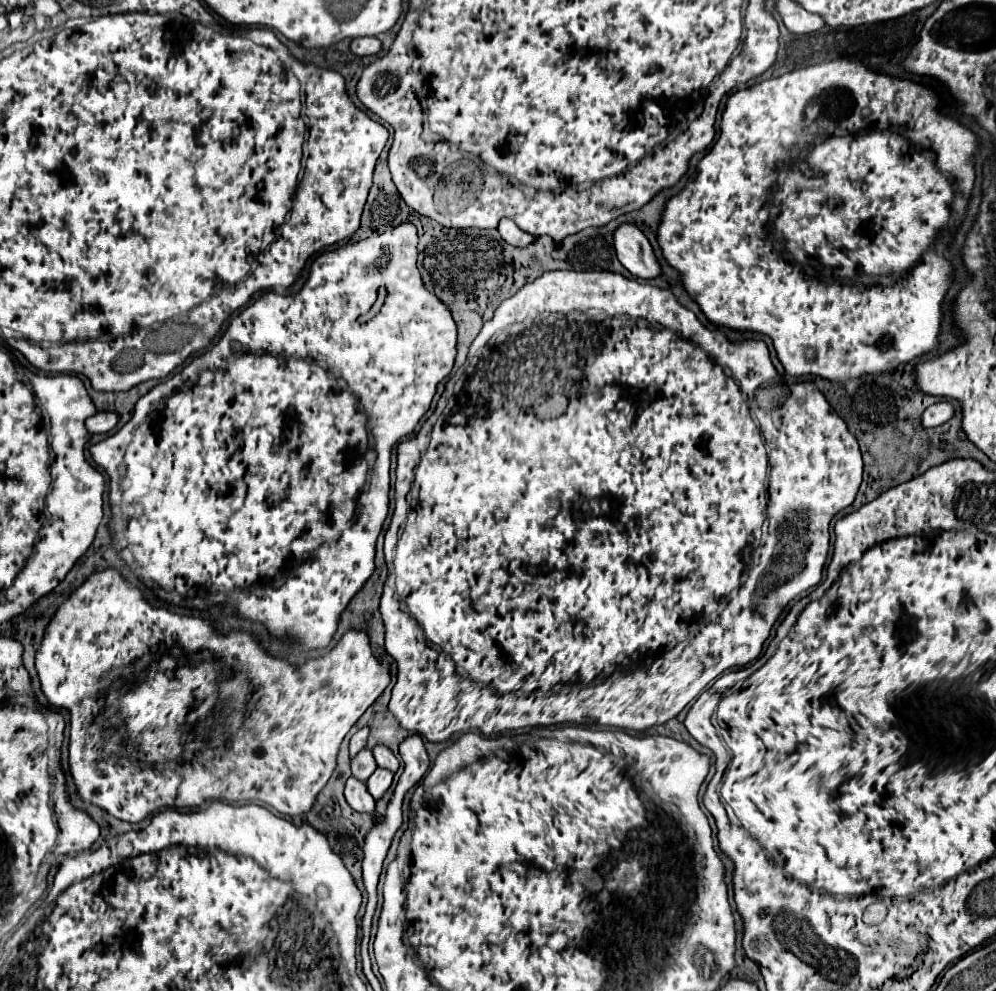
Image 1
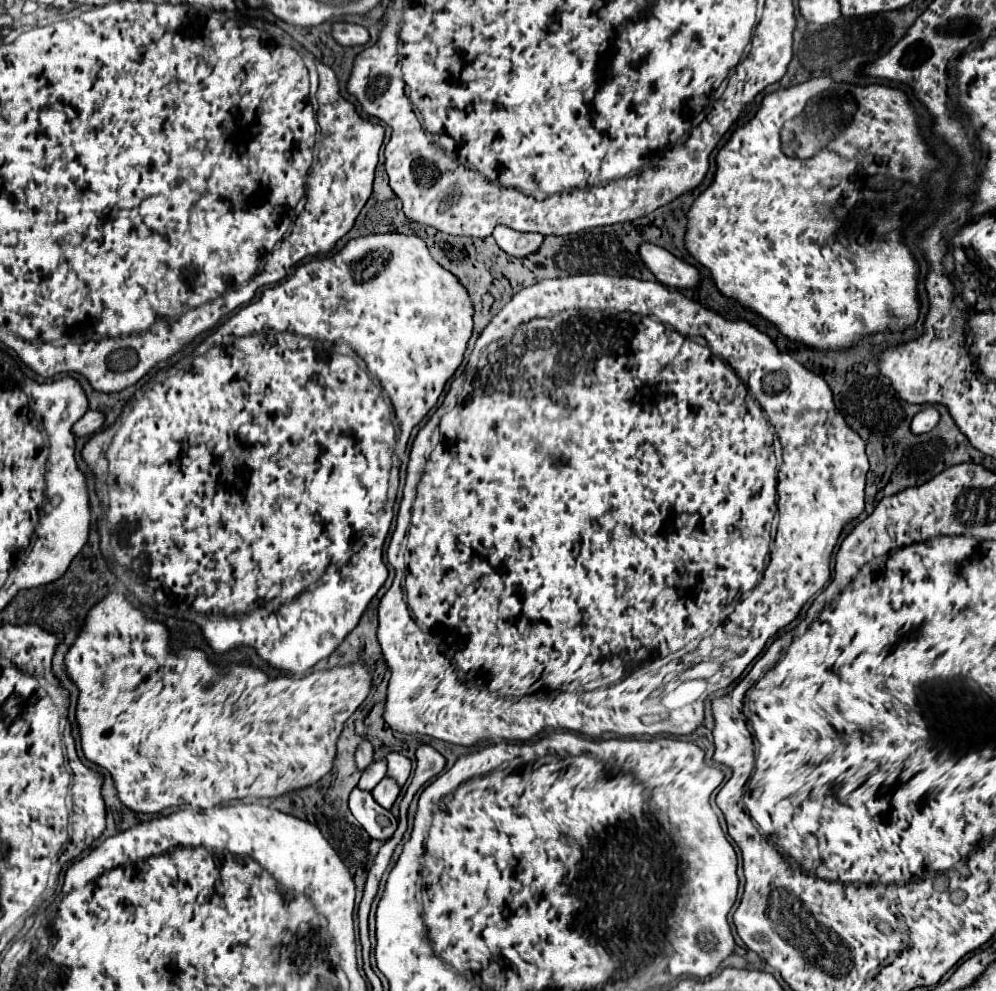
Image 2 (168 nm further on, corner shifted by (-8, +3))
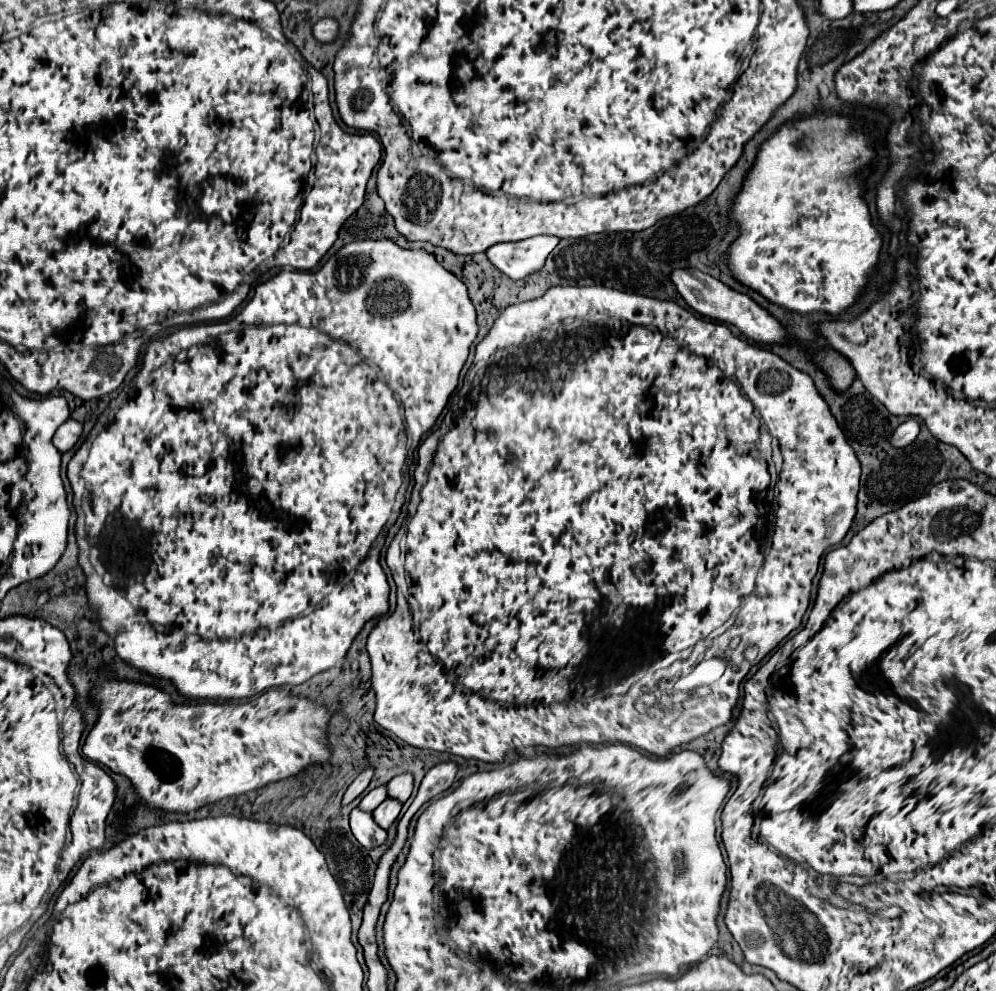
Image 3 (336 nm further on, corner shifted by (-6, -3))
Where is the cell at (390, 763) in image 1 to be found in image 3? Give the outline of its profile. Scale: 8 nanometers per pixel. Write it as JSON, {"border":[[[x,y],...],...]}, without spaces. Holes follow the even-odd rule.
{"border":[[[409,772],[405,774],[399,774],[395,778],[391,778],[387,782],[387,794],[389,798],[395,798],[399,802],[405,802],[413,792],[413,776]]]}

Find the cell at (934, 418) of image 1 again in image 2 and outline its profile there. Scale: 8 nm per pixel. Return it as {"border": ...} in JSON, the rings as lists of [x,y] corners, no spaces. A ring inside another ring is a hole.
{"border":[[[925,408],[921,412],[917,412],[911,420],[911,432],[913,434],[925,434],[929,430],[935,428],[935,424],[939,422],[939,412],[935,408]]]}

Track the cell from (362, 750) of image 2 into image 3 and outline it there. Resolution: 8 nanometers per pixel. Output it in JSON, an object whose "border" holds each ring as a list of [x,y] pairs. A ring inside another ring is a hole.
{"border":[[[365,768],[365,770],[351,782],[351,786],[347,788],[347,792],[345,792],[345,796],[343,796],[343,804],[349,804],[349,802],[355,800],[359,794],[363,794],[363,790],[365,790],[367,784],[371,782],[371,778],[373,778],[373,768]]]}

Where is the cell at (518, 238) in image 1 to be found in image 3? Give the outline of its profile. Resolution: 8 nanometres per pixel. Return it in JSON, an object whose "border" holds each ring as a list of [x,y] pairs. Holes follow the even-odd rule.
{"border":[[[533,236],[521,242],[493,244],[487,250],[487,256],[503,274],[513,280],[521,280],[545,264],[545,258],[551,254],[557,242],[559,238],[555,236]]]}

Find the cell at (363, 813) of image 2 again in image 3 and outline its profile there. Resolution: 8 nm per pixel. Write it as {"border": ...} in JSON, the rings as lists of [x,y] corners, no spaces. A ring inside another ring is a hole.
{"border":[[[353,808],[349,822],[351,822],[353,836],[365,848],[375,848],[375,846],[383,844],[387,838],[387,832],[383,828],[379,828],[379,824],[375,824],[371,812],[363,812],[361,808]]]}

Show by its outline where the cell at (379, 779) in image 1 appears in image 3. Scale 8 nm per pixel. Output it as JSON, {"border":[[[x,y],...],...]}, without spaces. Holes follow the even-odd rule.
{"border":[[[387,798],[387,800],[383,800],[383,804],[379,804],[379,808],[375,808],[373,818],[381,828],[387,830],[391,826],[391,822],[399,816],[399,812],[401,812],[401,804],[397,800]]]}

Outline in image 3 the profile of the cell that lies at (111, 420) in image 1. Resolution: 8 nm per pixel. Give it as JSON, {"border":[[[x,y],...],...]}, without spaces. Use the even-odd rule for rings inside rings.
{"border":[[[69,420],[69,422],[65,422],[65,424],[57,430],[57,434],[55,434],[55,438],[53,438],[53,444],[55,444],[61,452],[67,452],[67,450],[71,450],[71,448],[77,444],[81,432],[83,432],[83,424],[77,422],[77,420]]]}

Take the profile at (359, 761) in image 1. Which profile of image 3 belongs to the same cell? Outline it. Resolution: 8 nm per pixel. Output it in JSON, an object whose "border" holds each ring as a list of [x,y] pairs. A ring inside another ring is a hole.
{"border":[[[377,786],[377,788],[373,788],[373,790],[369,790],[363,798],[361,798],[361,802],[359,802],[359,808],[363,808],[365,812],[373,812],[383,800],[387,798],[387,792],[385,792],[385,786]]]}

